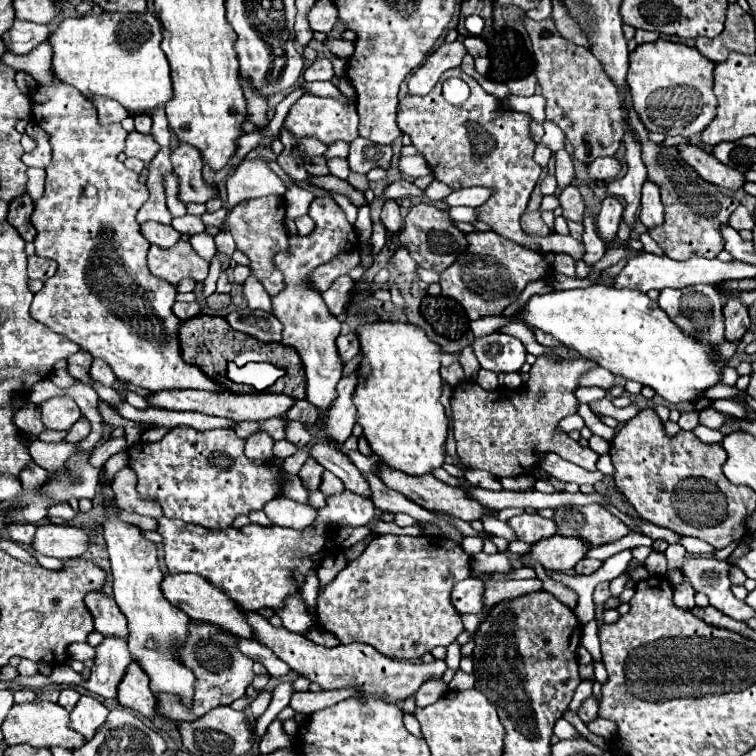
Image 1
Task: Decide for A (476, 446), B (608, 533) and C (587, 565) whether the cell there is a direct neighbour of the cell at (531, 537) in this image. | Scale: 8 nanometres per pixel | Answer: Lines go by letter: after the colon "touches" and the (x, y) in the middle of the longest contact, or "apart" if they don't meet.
A: apart
B: touches (555, 525)
C: apart

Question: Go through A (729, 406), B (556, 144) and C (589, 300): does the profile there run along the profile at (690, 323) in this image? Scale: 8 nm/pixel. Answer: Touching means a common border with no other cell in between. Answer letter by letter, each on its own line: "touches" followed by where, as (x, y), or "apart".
A: apart
B: apart
C: touches (679, 327)

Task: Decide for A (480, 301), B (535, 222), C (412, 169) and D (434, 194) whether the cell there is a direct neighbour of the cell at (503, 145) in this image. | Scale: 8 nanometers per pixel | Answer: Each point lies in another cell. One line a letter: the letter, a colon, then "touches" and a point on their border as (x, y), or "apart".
A: touches (515, 243)
B: touches (529, 233)
C: touches (425, 160)
D: touches (444, 183)

